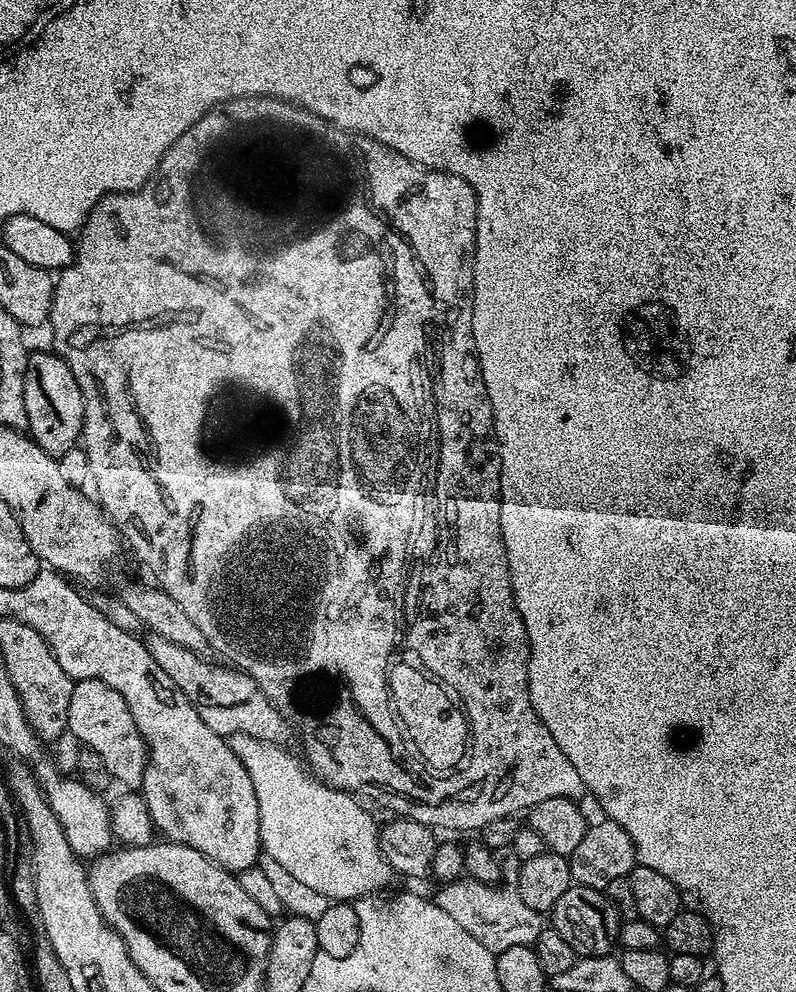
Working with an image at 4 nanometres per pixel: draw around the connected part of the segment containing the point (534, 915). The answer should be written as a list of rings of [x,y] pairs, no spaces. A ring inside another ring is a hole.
[[[471,878],[450,880],[434,893],[434,899],[438,906],[442,906],[442,910],[446,910],[446,914],[450,914],[450,918],[456,919],[462,925],[462,930],[466,930],[473,938],[478,938],[478,942],[482,942],[482,946],[486,946],[486,950],[494,954],[499,954],[502,950],[510,950],[510,946],[535,945],[538,934],[546,926],[545,917],[541,913],[530,910],[530,906],[522,902],[515,887],[500,887],[496,884],[484,884],[482,881]]]

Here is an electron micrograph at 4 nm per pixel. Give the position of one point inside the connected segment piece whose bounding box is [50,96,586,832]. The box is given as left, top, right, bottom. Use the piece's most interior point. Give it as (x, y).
(316, 479)

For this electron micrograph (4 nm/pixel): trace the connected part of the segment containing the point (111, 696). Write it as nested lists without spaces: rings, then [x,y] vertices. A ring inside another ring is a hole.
[[[101,680],[75,681],[70,694],[68,731],[79,738],[83,747],[92,748],[101,756],[117,785],[139,785],[143,781],[148,765],[148,743],[142,738],[138,726],[134,726],[134,714],[130,714],[126,698],[122,698],[114,686],[106,686]]]

